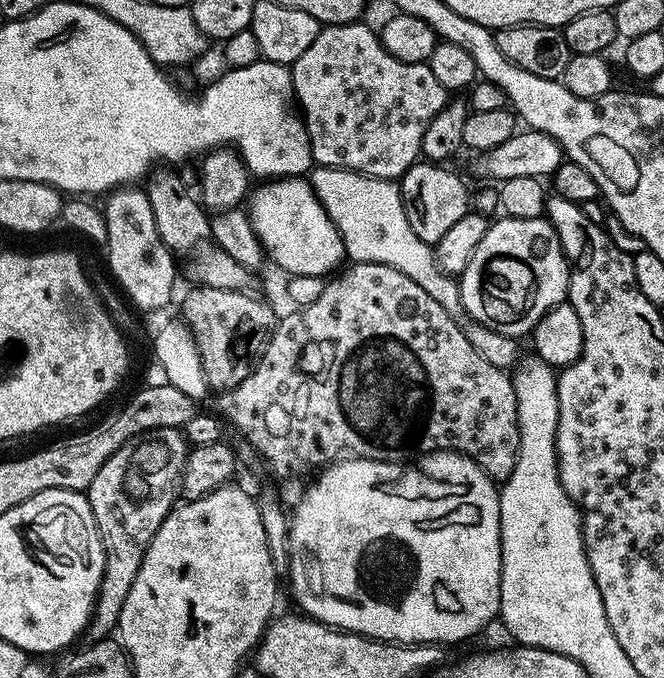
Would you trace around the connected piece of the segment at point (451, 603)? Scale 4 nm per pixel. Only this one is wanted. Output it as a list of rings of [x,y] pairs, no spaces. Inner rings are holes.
[[[433,452],[430,456],[432,460],[432,476],[427,476],[424,472],[419,472],[412,466],[401,466],[396,462],[386,460],[341,460],[335,464],[328,465],[315,477],[316,481],[304,492],[304,497],[296,504],[296,509],[291,509],[290,523],[288,526],[288,575],[286,583],[292,587],[292,596],[296,599],[296,604],[303,615],[320,621],[321,624],[328,625],[329,628],[338,628],[342,632],[357,632],[359,636],[369,636],[375,640],[391,640],[397,644],[438,644],[449,646],[456,644],[459,640],[468,640],[471,636],[476,636],[491,620],[495,621],[500,614],[500,579],[502,578],[502,554],[500,553],[500,493],[497,485],[479,466],[473,462],[469,456],[463,456],[461,452]]]

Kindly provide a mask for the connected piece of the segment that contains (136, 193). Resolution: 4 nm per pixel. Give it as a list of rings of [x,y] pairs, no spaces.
[[[125,186],[107,193],[105,204],[102,204],[104,221],[106,222],[106,238],[108,243],[108,268],[112,276],[124,287],[124,292],[141,308],[144,314],[159,307],[172,304],[172,287],[176,284],[176,264],[174,253],[162,242],[158,234],[158,225],[154,222],[154,210],[150,210],[148,193],[140,186]]]

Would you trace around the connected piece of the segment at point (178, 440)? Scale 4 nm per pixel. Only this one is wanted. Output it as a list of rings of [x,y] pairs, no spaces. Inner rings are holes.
[[[179,428],[146,430],[127,440],[105,462],[102,470],[98,470],[98,474],[94,474],[94,482],[90,482],[86,495],[104,547],[104,577],[100,583],[100,593],[96,596],[92,618],[88,621],[86,629],[89,641],[107,640],[116,632],[116,623],[122,614],[122,602],[126,602],[126,594],[130,594],[130,586],[134,586],[138,566],[142,566],[142,558],[146,554],[154,534],[158,534],[158,526],[162,526],[162,522],[171,514],[177,503],[178,485],[184,474],[184,463],[188,461],[189,451],[190,445]]]

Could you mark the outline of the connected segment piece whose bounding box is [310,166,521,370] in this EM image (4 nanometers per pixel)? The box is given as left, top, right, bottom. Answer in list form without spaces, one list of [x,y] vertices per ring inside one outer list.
[[[316,166],[310,173],[310,183],[322,206],[330,214],[349,261],[390,266],[406,274],[406,278],[418,282],[418,286],[422,286],[422,290],[426,290],[426,294],[430,294],[430,298],[434,298],[434,302],[438,302],[438,306],[442,306],[442,310],[454,318],[454,322],[466,334],[470,346],[474,346],[474,350],[478,350],[486,362],[508,370],[521,359],[520,348],[516,345],[519,343],[513,337],[503,336],[482,326],[477,320],[471,320],[464,311],[459,283],[441,270],[433,245],[422,242],[422,238],[414,234],[410,218],[406,218],[397,181],[374,178],[349,168]]]

